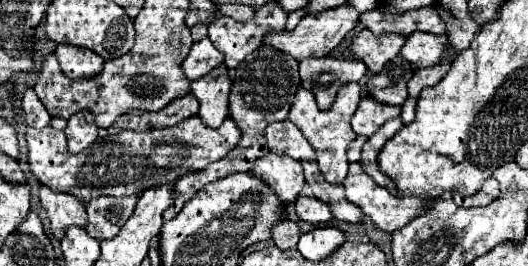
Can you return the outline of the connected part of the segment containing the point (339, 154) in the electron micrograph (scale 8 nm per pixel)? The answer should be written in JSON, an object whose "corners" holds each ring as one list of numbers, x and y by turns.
{"corners":[[358,83,344,85,338,91,338,97,336,97,336,103,334,103,332,111,320,111,318,105,316,105,314,93,310,93,310,91,302,89,302,87,294,95,294,103,292,103,288,119,302,131,302,135,308,139,308,143,316,149,320,171,322,171,322,175,324,175,324,179,328,183,342,183,346,179,346,175,348,175,346,149,356,139,356,133,350,127,350,117,354,115,354,109,358,107,360,99,362,99,362,91,360,91]]}

